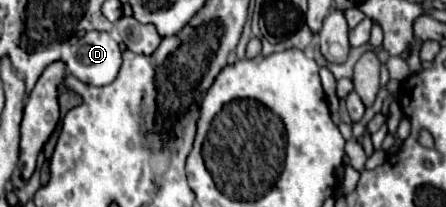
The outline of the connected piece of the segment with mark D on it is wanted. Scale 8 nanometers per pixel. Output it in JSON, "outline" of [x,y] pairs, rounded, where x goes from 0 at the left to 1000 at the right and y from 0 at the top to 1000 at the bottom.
{"outline":[[[193,155],[143,261],[148,338],[206,415],[247,406],[269,338],[274,242],[242,155]]]}

